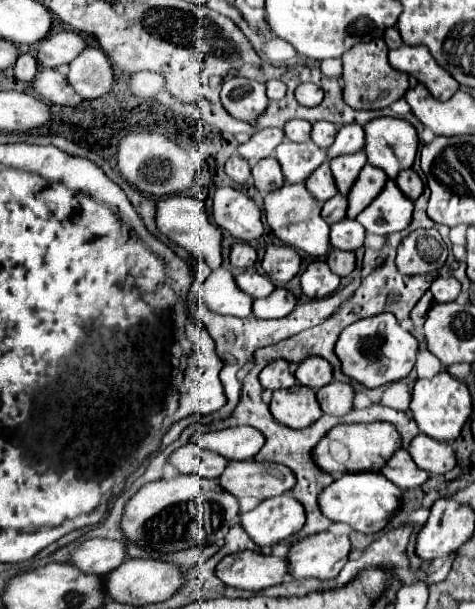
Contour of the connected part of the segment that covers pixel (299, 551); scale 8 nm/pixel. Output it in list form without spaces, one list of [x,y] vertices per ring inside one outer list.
[[[317,533],[295,541],[287,551],[287,573],[291,579],[333,579],[347,563],[351,541],[347,535]]]

